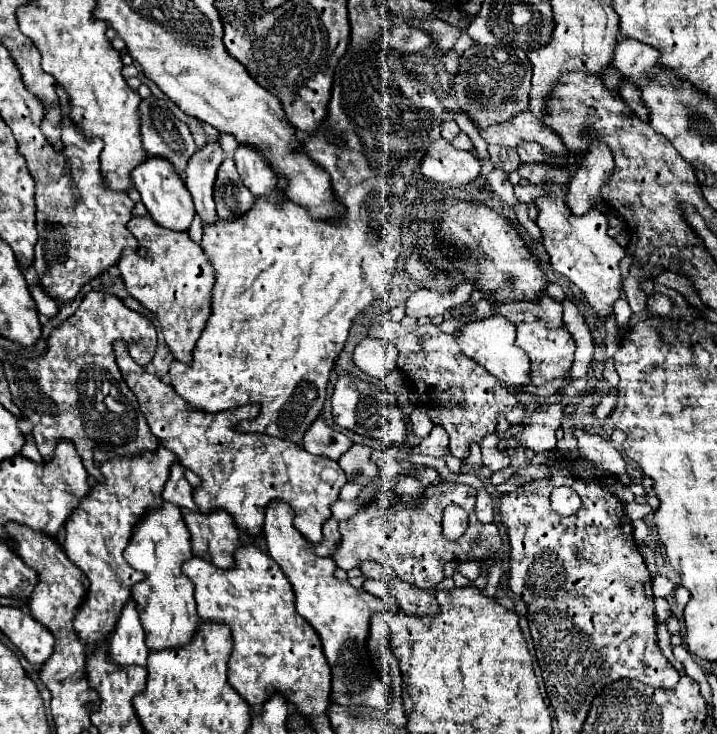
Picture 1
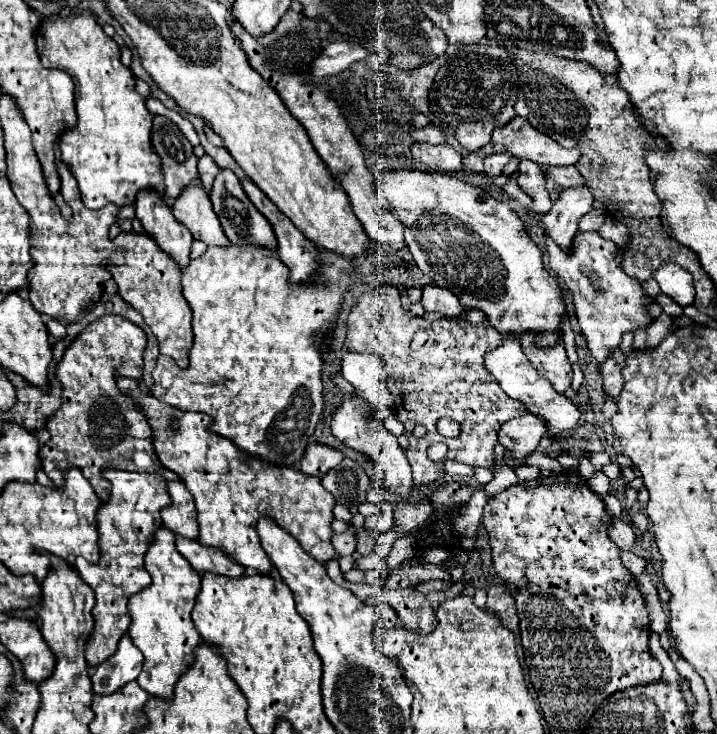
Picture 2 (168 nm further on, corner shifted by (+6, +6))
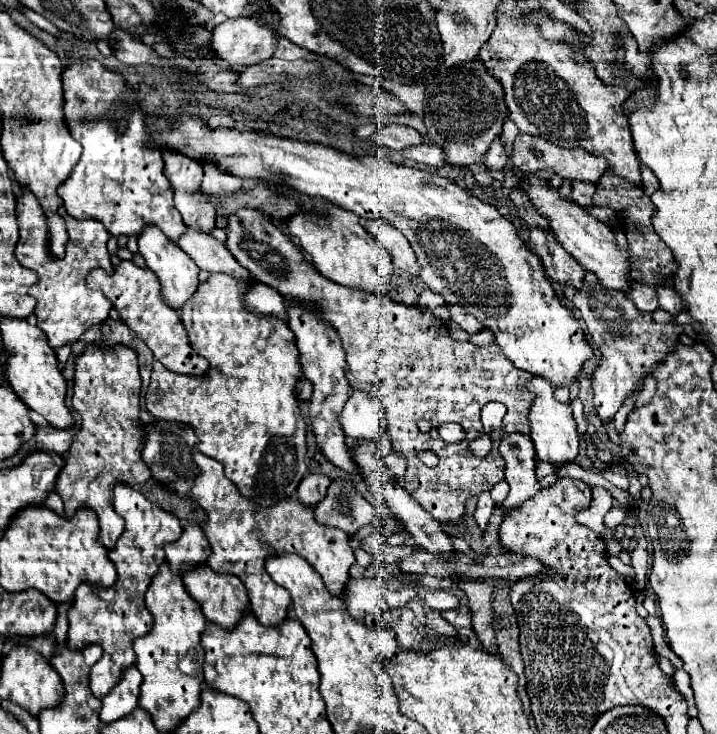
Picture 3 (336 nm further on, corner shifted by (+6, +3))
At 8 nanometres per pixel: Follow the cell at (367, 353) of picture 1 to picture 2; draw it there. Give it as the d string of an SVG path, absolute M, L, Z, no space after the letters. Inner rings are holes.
M344 352L342 376L354 386L354 396L370 404L374 420L384 422L394 414L394 398L386 388L386 372L380 358Z

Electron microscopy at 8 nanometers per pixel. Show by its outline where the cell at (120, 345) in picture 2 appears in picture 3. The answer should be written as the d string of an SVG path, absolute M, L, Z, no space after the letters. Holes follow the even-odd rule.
M96 343L86 345L84 353L76 357L74 365L74 395L72 407L82 419L82 427L76 431L68 455L64 457L64 467L56 477L56 493L62 497L66 515L82 505L92 507L100 519L100 543L112 549L116 539L124 531L124 521L116 515L112 507L112 489L118 481L128 483L132 489L140 491L154 505L172 511L178 519L190 519L202 523L206 519L204 509L188 499L180 497L170 487L154 479L150 467L144 463L142 451L142 423L140 423L140 375L138 375L138 355L130 347L100 347Z

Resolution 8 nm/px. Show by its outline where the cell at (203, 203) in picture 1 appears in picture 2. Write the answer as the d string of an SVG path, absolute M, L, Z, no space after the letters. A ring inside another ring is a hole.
M192 188L192 192L184 192L180 200L174 200L172 214L196 240L202 240L208 246L228 246L228 238L222 232L204 188Z

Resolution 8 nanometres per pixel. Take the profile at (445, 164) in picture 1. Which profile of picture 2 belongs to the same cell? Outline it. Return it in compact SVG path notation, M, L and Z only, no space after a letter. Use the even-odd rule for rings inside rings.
M414 142L410 146L412 156L422 162L428 168L436 168L436 170L444 170L444 172L458 172L462 170L462 156L448 144L418 144Z

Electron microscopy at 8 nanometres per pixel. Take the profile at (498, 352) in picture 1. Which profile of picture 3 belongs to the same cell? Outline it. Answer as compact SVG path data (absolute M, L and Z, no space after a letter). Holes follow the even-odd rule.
M532 377L532 381L528 383L528 391L534 395L534 401L532 401L532 407L528 413L528 421L530 421L530 437L534 441L536 455L542 461L554 461L554 463L568 463L568 461L576 459L580 435L578 435L576 421L572 417L570 403L556 401L554 387L546 379Z

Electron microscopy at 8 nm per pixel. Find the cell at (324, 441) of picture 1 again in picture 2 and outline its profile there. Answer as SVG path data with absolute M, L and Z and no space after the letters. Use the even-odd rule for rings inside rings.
M308 444L308 452L304 454L304 460L300 460L298 470L308 474L308 476L318 476L322 478L324 474L328 474L334 466L338 466L342 462L342 452L322 446L322 444Z

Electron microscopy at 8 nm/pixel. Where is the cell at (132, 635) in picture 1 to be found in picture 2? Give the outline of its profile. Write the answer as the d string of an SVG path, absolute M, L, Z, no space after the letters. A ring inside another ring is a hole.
M126 634L118 644L116 654L94 670L92 674L94 692L102 696L114 694L128 682L136 680L140 670L142 670L142 652L132 644L130 636Z

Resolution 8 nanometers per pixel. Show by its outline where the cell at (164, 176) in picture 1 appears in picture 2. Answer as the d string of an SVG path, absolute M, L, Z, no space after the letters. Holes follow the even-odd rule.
M140 192L136 200L136 218L162 252L166 252L180 268L188 266L194 238L182 224L178 224L164 198L156 198L154 192Z

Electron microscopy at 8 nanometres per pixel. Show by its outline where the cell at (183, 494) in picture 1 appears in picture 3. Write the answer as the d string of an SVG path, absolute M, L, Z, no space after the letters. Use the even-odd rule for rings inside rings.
M184 523L184 531L176 543L164 545L166 559L176 573L184 573L188 565L202 565L210 555L208 541L196 523Z

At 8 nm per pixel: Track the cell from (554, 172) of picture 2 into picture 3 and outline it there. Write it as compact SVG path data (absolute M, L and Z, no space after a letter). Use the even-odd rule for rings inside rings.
M572 181L572 199L582 205L588 207L592 205L592 195L594 195L594 183L584 183L584 181Z

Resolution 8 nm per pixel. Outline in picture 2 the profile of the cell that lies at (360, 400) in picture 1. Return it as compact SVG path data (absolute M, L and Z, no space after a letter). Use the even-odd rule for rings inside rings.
M354 396L352 398L346 398L338 410L334 412L334 418L332 418L332 434L344 442L348 448L372 458L374 466L380 470L382 478L380 478L380 486L382 490L390 492L392 496L398 496L402 500L406 500L412 492L412 470L410 470L410 464L406 460L406 452L398 446L398 438L392 436L384 426L382 422L378 420L368 420L368 406L364 404L364 400L356 400Z

